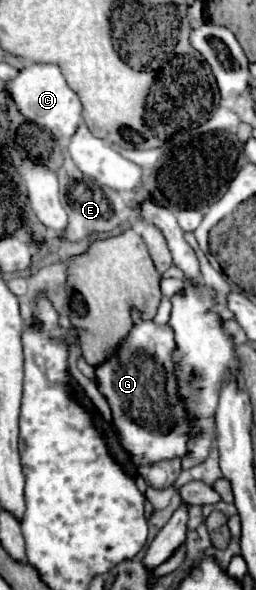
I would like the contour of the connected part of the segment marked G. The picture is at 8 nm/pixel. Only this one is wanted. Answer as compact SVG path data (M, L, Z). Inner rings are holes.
M132 308L132 322L134 322L134 326L132 326L130 334L112 350L112 354L110 354L102 364L98 364L98 366L94 368L94 372L96 372L96 382L98 382L96 388L98 388L98 392L106 398L106 402L108 402L108 406L110 406L110 410L112 410L112 426L118 430L118 440L120 440L122 448L130 454L134 466L150 466L150 464L156 464L156 462L162 462L162 460L170 460L170 458L184 458L184 456L188 454L190 428L192 428L192 422L194 422L194 420L190 418L190 412L186 410L186 406L182 406L182 398L178 398L176 362L172 360L172 354L174 354L174 332L170 330L168 324L156 324L154 320L144 320L144 318L140 316L140 312L134 310L134 308Z

